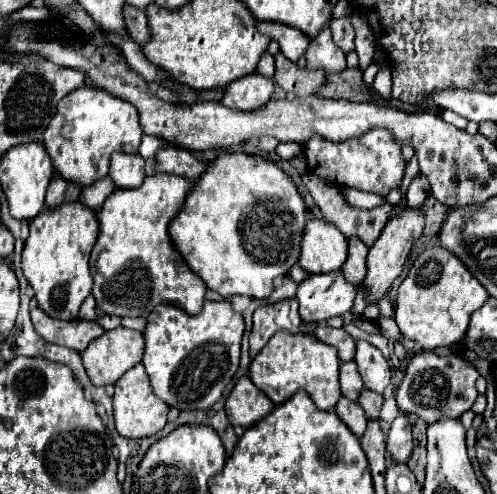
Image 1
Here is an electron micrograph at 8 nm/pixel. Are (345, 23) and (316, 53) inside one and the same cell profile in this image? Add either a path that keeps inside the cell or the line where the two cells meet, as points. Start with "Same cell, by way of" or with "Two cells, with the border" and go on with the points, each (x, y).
Two cells, with the border (329, 25), (333, 42), (343, 52), (345, 52), (346, 55)

